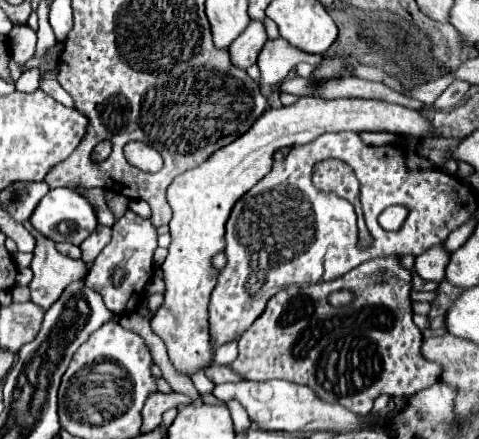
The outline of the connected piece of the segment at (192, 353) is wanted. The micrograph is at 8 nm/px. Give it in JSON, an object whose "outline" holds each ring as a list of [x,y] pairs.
{"outline":[[[304,96],[292,106],[282,106],[278,110],[268,108],[254,126],[242,134],[232,144],[214,152],[204,164],[192,168],[174,178],[168,186],[168,202],[174,212],[170,220],[172,244],[168,256],[162,264],[166,296],[164,304],[156,310],[150,326],[158,334],[166,348],[172,366],[190,376],[200,368],[208,368],[214,360],[214,344],[210,338],[208,304],[210,294],[216,286],[218,270],[212,268],[210,256],[222,252],[224,248],[224,224],[236,200],[246,194],[262,176],[272,168],[272,154],[284,146],[298,146],[316,140],[324,132],[364,132],[364,130],[386,130],[396,134],[412,134],[418,138],[428,138],[432,126],[418,110],[404,106],[380,102],[380,100],[360,100],[360,98],[314,98]]]}

